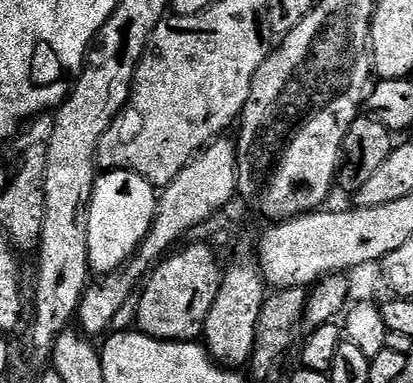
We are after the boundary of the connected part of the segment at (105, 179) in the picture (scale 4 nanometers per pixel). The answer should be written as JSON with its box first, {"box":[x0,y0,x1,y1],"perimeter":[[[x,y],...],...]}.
{"box":[88,169,157,274],"perimeter":[[[114,169],[97,176],[88,212],[88,264],[93,274],[114,273],[135,255],[156,217],[157,200],[157,190],[142,175]]]}

